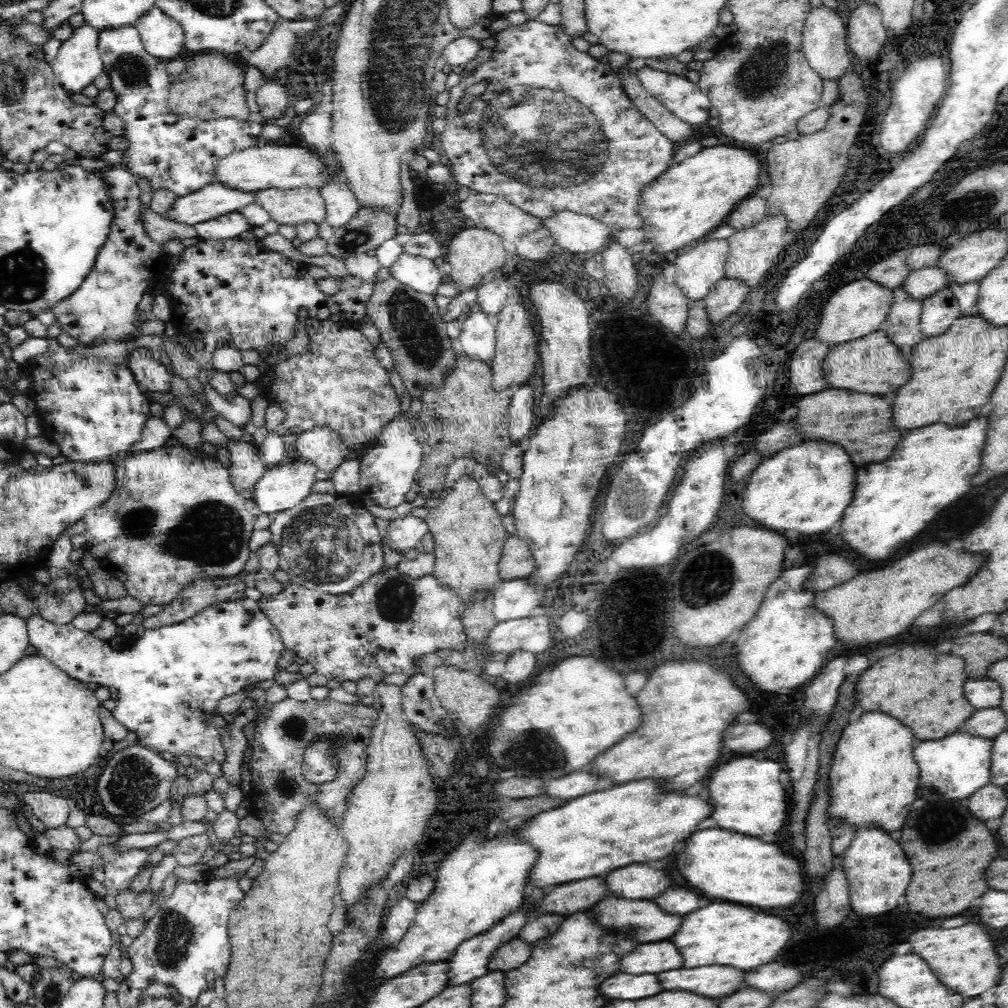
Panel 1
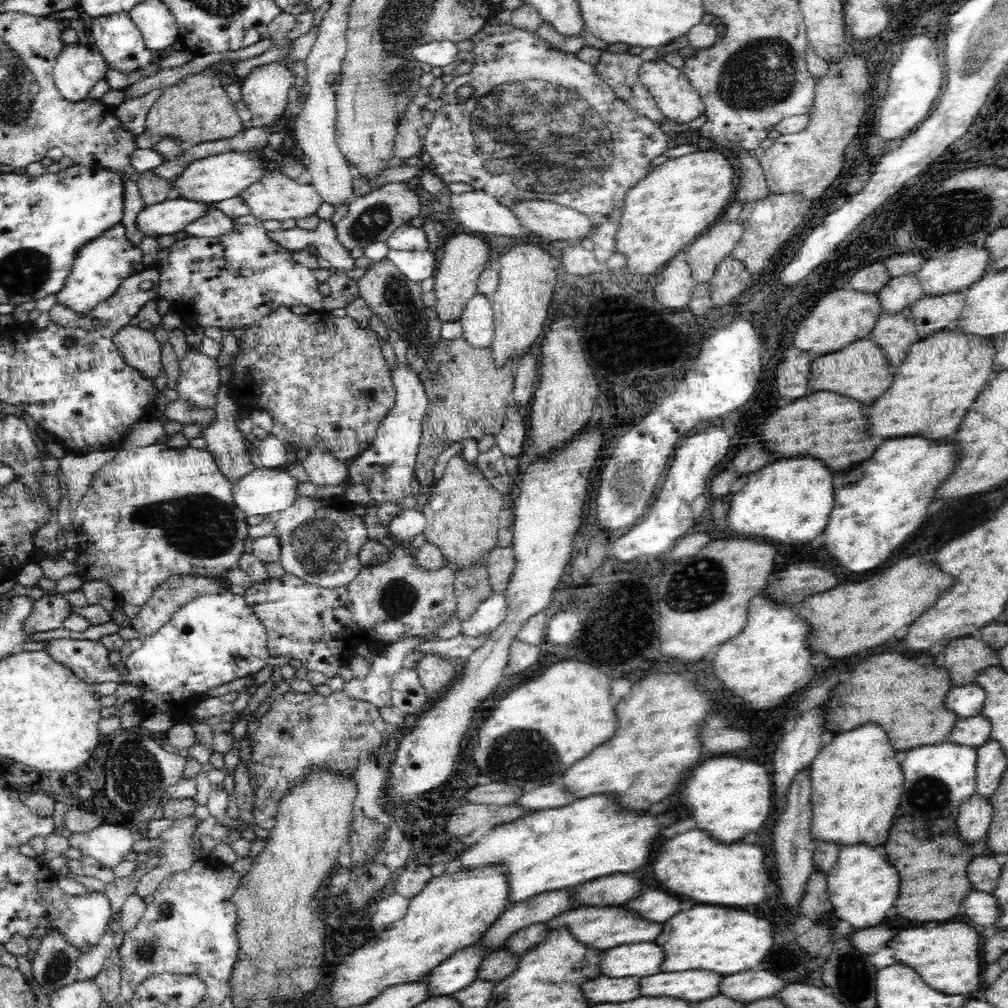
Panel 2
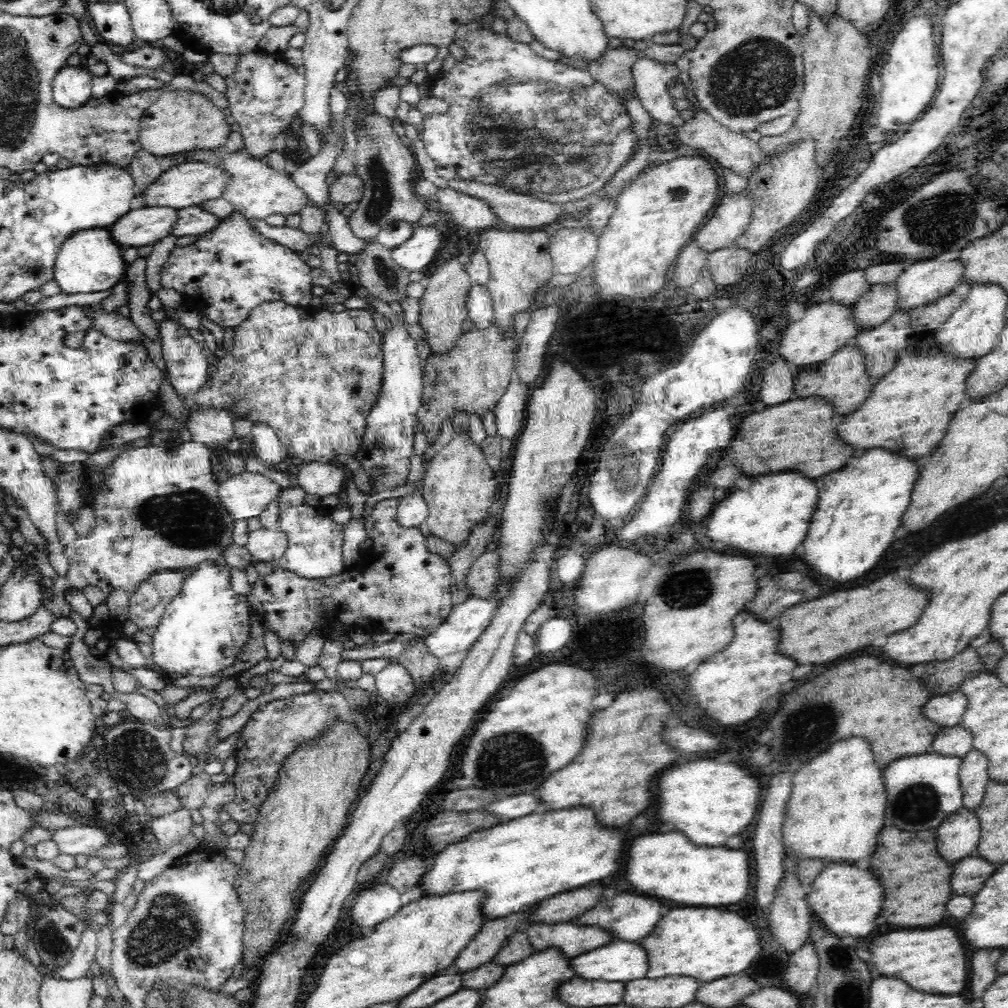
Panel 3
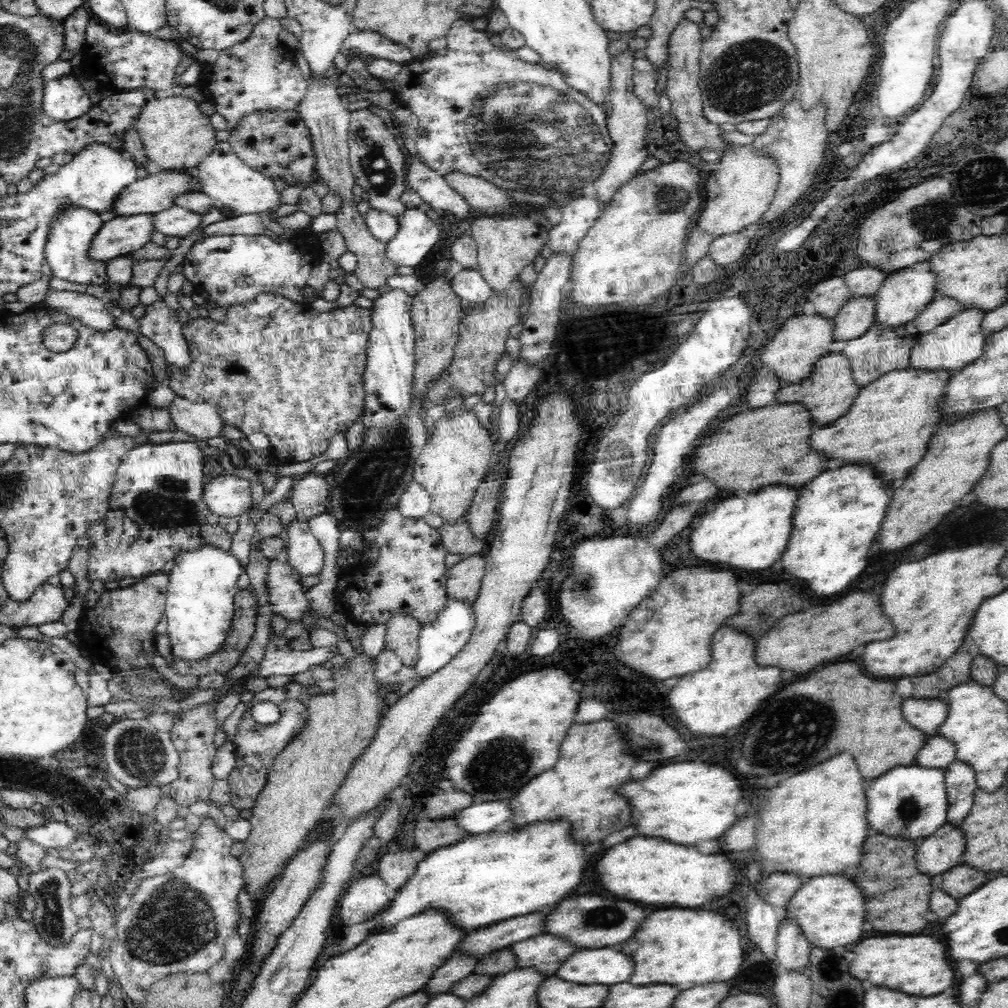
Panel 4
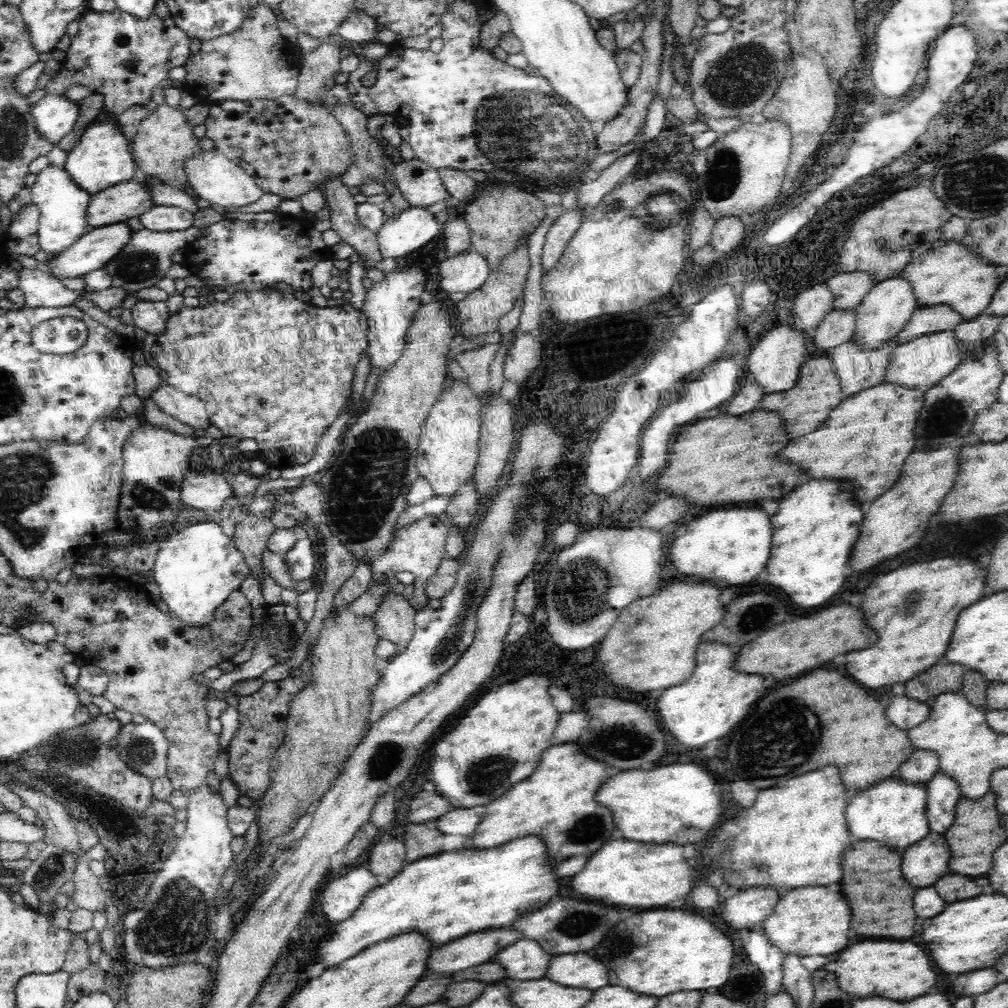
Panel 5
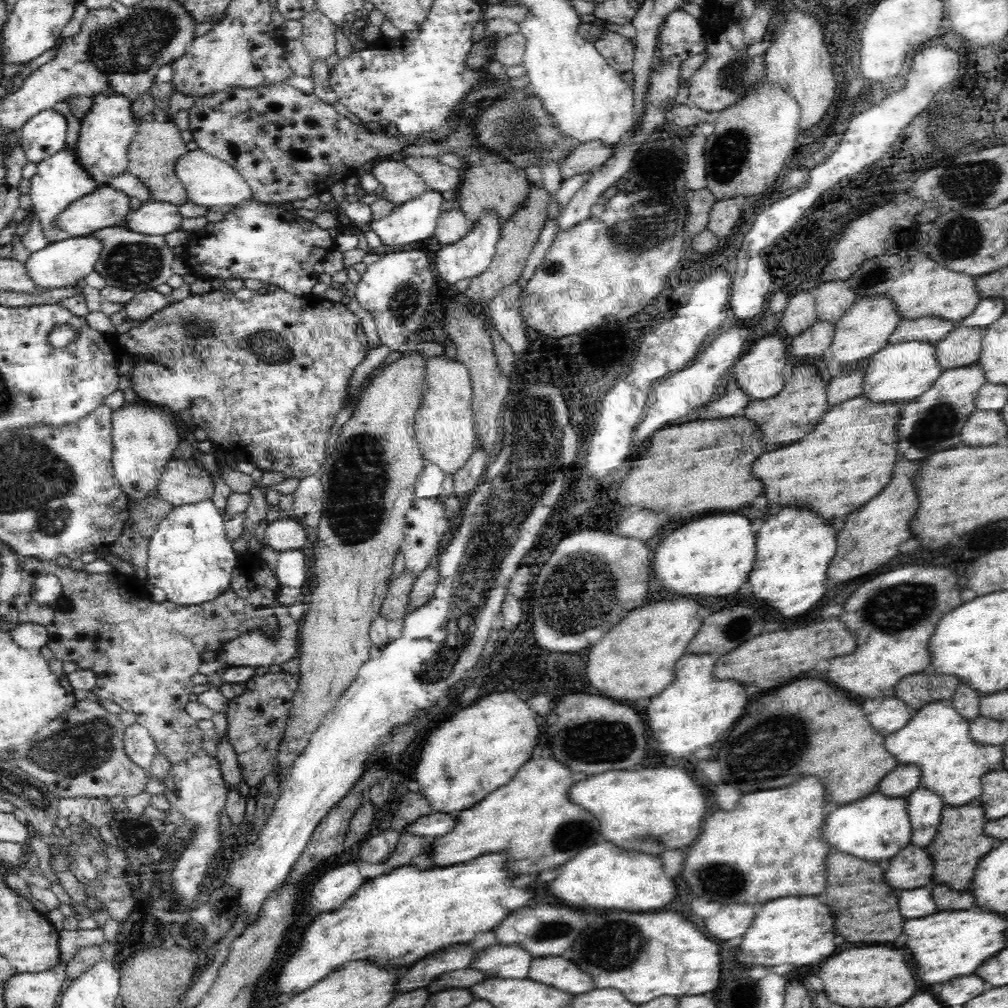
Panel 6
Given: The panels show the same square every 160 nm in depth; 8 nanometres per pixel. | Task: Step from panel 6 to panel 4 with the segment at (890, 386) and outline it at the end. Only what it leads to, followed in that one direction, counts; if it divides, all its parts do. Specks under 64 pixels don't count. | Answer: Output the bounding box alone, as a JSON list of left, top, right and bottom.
[908,307,987,373]

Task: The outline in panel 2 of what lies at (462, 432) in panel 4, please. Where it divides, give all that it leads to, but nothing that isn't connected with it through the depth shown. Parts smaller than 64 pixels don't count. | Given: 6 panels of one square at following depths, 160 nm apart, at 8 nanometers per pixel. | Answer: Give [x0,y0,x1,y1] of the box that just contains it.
[421,456,504,570]

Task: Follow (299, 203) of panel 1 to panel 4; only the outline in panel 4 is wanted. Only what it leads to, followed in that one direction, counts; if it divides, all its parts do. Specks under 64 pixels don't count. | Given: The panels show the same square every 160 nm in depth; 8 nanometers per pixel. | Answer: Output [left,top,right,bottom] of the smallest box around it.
[193,141,282,214]

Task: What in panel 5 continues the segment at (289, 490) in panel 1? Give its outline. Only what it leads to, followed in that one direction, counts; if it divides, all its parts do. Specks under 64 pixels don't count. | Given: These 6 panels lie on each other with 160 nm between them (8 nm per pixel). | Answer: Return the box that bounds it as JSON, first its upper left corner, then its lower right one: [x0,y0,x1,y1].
[180,469,234,512]

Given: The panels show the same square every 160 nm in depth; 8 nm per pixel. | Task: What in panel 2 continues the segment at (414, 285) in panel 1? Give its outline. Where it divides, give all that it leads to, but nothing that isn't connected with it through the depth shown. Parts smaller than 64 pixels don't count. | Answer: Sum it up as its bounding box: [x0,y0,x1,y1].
[387,249,438,282]

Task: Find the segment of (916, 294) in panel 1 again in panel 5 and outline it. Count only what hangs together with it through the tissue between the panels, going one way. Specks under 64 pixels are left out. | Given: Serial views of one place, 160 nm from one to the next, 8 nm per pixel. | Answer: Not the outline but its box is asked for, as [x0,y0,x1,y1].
[810,310,855,350]

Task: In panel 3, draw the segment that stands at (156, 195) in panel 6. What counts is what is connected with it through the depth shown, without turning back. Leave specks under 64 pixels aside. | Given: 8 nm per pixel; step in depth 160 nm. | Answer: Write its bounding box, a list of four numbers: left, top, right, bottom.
[139,90,232,157]

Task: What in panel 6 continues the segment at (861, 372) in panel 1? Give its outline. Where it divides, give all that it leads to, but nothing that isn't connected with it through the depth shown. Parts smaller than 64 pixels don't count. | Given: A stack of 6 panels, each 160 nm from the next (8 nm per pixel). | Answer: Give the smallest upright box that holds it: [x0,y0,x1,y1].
[741,364,831,446]

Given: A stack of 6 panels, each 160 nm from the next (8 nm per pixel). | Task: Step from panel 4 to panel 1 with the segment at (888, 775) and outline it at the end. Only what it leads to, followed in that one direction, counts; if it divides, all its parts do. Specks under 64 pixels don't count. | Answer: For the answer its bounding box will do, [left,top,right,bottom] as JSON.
[913,728,993,804]

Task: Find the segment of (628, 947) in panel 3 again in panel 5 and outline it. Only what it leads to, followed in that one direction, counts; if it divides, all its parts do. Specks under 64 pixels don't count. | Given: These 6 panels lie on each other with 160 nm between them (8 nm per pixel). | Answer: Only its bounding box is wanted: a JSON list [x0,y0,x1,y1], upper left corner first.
[546,954,608,990]

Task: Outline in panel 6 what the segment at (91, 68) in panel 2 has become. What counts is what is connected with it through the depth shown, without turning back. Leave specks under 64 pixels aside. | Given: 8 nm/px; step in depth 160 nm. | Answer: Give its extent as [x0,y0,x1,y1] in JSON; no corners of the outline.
[21,108,67,164]

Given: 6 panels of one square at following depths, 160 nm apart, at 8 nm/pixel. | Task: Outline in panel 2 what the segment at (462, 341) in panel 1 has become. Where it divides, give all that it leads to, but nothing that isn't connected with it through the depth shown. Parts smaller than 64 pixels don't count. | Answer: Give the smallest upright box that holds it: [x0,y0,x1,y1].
[459,294,495,346]

